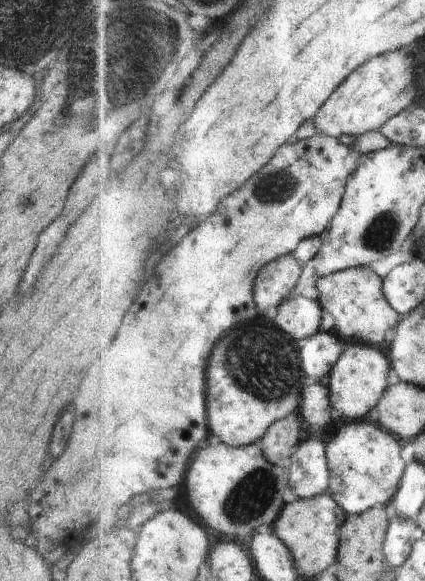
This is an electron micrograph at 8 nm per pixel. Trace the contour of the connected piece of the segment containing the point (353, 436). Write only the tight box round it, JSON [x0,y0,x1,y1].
[329,422,408,515]

